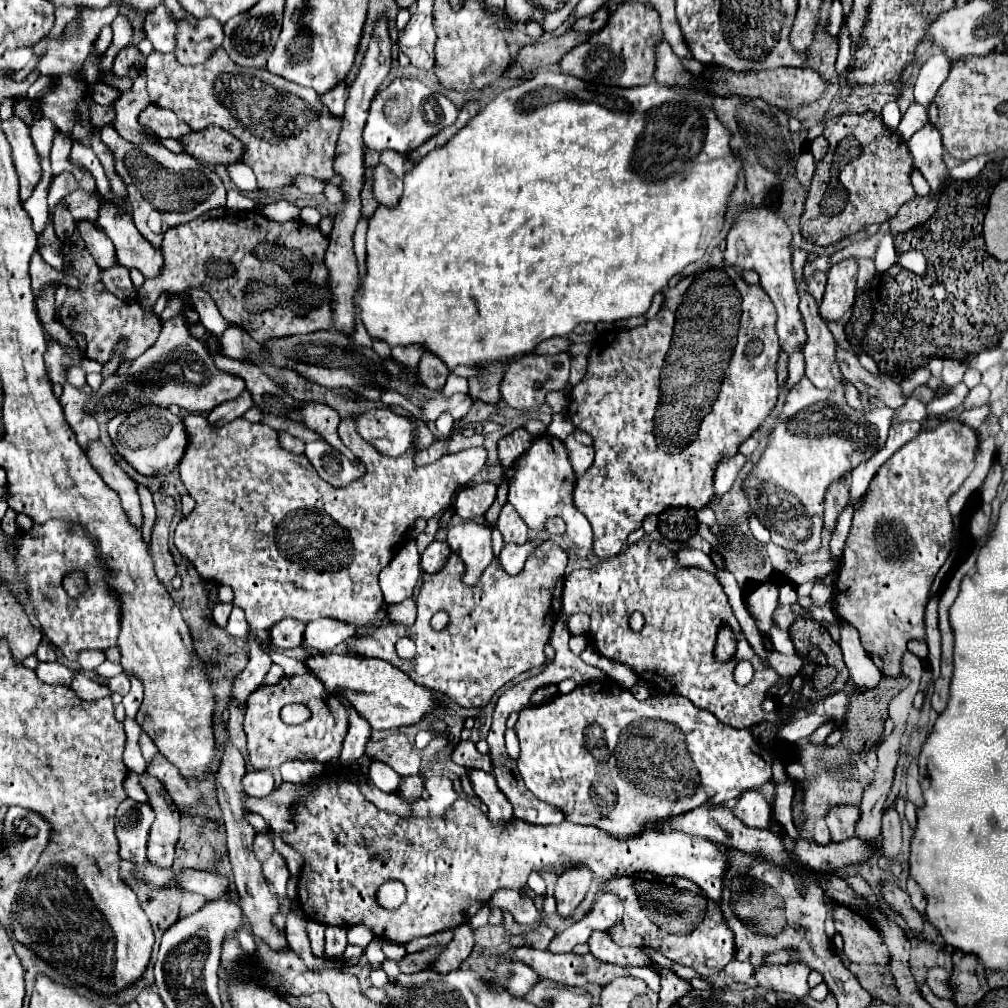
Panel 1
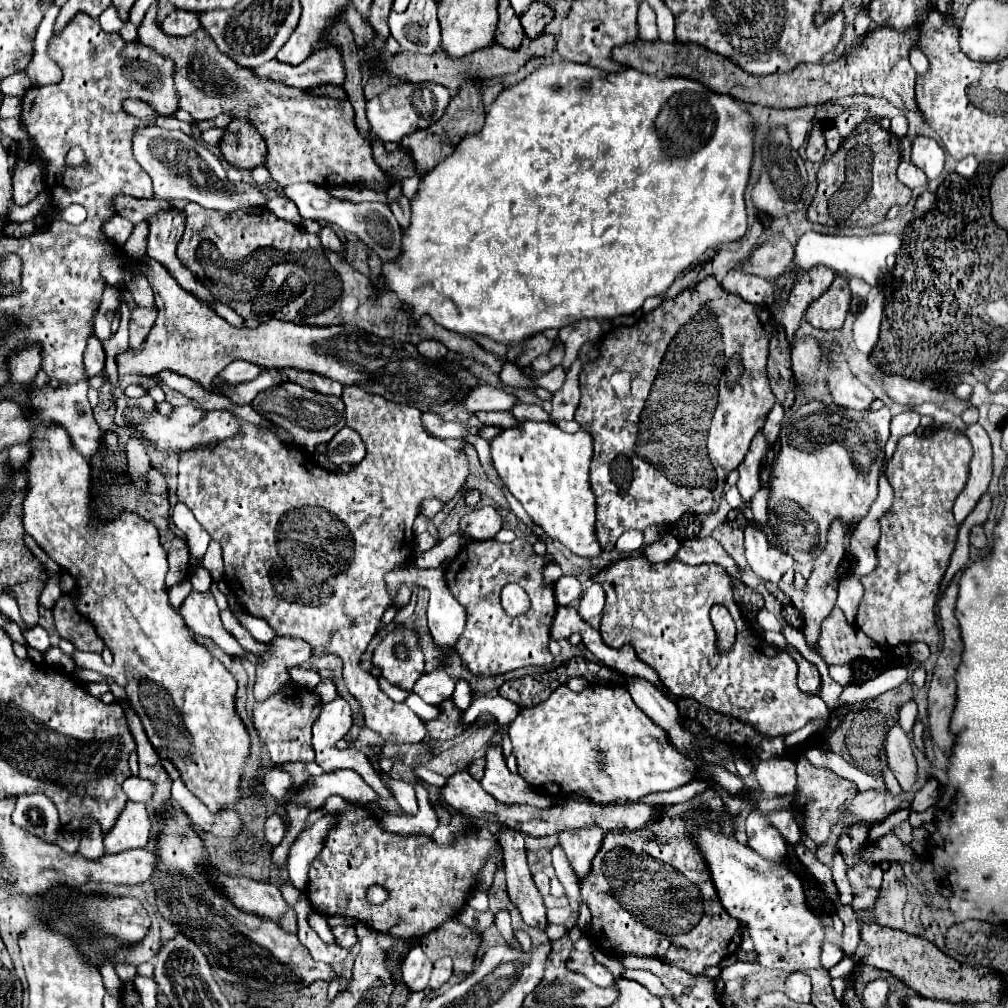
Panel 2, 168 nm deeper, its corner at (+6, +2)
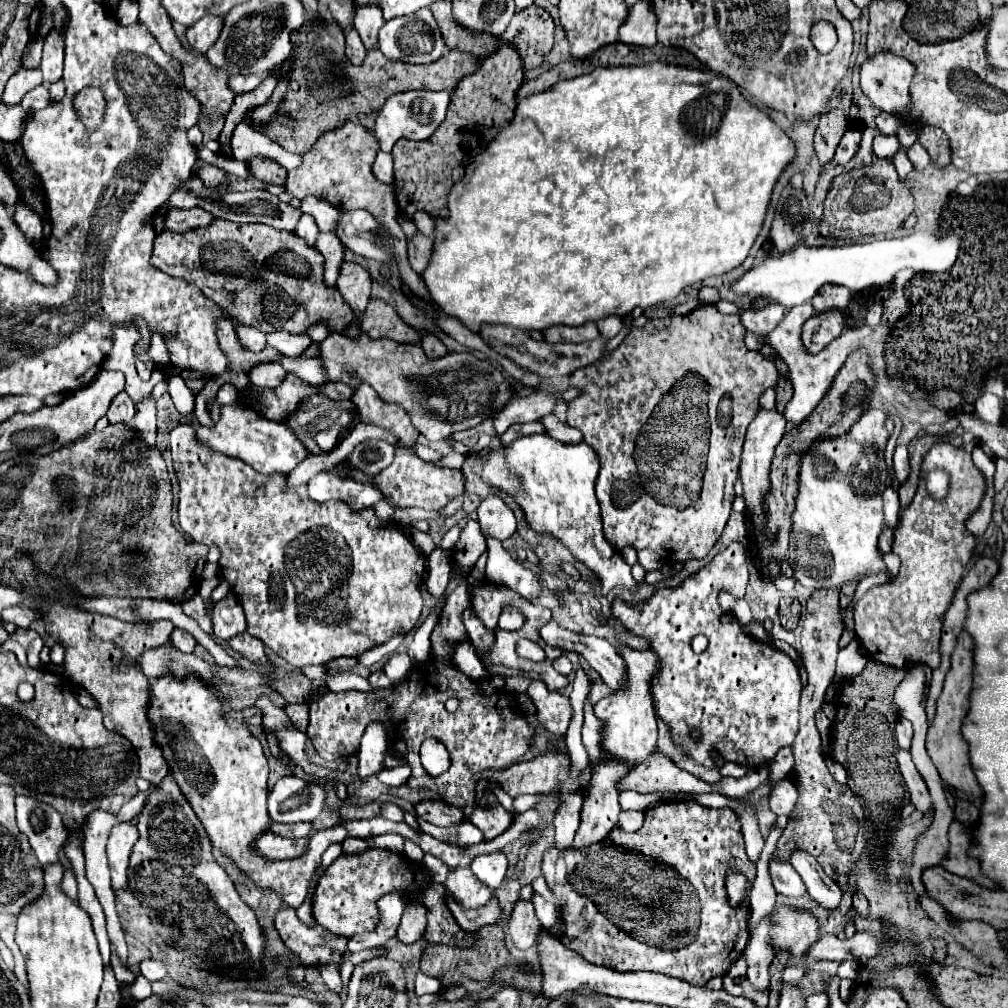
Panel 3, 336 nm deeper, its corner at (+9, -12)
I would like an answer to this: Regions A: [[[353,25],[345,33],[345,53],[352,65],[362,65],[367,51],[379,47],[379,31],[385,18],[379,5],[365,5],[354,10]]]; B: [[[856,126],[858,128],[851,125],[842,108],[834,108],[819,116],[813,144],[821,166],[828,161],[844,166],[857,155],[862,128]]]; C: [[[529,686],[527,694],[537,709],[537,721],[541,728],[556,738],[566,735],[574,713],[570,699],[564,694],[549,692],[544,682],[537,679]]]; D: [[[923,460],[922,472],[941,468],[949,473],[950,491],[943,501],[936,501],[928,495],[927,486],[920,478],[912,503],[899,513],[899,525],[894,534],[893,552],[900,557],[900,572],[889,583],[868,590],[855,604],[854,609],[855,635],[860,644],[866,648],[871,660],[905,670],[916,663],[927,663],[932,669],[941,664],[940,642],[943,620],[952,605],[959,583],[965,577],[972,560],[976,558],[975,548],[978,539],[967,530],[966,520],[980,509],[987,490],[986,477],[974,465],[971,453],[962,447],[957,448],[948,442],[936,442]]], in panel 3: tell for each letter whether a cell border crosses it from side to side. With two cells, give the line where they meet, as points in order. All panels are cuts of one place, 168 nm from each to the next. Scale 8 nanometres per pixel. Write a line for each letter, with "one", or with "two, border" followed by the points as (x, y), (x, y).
A: two, border (351, 26), (356, 30), (366, 51)
B: two, border (851, 125), (843, 134), (835, 149), (833, 160)
C: one
D: one

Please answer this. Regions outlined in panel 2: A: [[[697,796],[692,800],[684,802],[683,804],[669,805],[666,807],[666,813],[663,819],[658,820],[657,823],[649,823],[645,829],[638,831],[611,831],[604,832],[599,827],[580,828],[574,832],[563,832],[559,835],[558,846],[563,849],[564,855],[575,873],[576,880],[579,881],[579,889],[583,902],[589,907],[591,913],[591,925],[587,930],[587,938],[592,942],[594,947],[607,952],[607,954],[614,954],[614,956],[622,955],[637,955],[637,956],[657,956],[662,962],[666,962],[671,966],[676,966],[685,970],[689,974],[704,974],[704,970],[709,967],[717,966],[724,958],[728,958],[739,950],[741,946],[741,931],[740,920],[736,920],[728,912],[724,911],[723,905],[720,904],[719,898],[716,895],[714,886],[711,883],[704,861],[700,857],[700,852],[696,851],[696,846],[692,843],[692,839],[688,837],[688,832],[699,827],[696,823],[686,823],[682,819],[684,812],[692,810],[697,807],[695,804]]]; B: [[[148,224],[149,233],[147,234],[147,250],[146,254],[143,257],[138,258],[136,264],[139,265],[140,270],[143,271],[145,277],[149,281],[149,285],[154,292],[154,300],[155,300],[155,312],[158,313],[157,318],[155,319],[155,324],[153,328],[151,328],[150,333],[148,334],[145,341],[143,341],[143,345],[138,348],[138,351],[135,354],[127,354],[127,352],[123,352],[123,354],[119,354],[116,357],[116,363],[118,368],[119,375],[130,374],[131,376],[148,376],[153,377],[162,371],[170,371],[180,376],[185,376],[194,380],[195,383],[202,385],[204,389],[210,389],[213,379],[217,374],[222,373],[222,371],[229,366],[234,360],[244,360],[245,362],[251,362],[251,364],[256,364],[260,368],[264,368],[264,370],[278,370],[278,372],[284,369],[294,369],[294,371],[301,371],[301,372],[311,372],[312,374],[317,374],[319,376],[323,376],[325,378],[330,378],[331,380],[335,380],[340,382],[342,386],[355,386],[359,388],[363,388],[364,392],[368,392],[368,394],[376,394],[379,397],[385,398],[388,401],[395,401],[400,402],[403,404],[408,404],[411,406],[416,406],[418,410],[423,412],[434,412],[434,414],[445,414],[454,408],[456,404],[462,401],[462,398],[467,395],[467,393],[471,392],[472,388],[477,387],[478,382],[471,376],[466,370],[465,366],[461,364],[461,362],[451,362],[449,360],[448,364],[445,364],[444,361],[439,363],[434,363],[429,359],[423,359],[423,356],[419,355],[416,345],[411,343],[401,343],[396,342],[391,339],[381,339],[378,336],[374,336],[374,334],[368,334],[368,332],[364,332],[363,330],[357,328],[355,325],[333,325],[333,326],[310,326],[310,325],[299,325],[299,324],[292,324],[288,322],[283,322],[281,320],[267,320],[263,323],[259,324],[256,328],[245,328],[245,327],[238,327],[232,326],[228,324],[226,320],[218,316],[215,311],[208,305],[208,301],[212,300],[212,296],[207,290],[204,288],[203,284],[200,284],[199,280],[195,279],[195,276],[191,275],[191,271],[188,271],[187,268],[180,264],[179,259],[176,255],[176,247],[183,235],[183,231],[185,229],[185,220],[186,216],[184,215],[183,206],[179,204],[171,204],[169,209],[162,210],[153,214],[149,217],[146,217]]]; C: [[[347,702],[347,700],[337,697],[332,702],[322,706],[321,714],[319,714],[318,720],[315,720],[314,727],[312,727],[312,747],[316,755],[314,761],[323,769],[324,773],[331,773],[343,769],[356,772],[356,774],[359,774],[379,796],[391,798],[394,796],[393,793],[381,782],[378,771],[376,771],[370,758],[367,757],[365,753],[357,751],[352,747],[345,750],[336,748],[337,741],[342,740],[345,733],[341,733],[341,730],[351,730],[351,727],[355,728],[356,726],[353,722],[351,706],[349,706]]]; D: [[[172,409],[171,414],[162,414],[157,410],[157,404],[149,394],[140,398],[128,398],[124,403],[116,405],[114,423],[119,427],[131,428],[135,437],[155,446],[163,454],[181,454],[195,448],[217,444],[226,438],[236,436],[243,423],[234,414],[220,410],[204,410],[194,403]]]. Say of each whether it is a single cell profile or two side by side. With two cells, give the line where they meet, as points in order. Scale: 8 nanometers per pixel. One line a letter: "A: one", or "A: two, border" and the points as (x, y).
A: two, border (606, 833), (592, 859), (590, 873), (579, 881)
B: two, border (146, 254), (156, 259), (181, 285), (206, 302)
C: one
D: one

